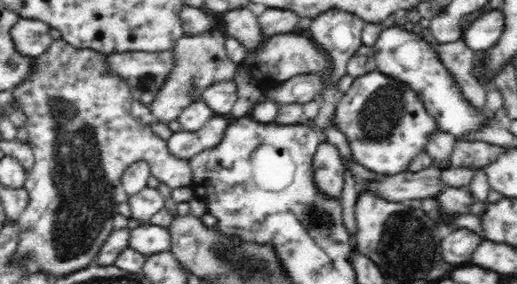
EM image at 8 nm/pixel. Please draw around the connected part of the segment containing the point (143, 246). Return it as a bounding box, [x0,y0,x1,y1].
[129,223,171,257]

